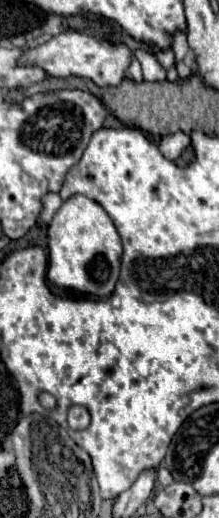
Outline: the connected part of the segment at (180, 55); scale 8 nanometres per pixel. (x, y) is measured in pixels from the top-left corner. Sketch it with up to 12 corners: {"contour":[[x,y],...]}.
{"contour":[[187,33],[173,35],[172,50],[176,61],[184,60],[189,52]]}

